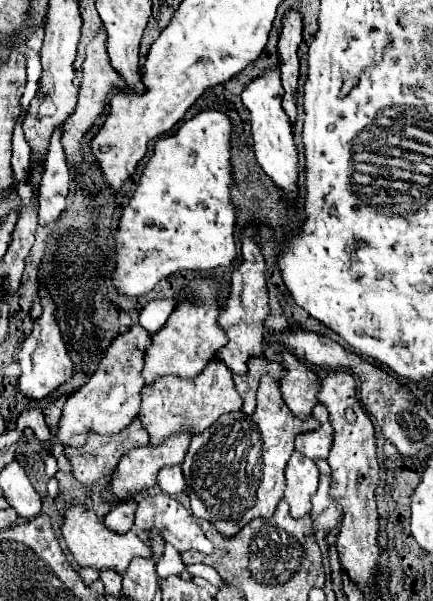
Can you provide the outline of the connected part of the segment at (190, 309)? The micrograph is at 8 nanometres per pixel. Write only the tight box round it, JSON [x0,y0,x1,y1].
[142,280,226,386]

